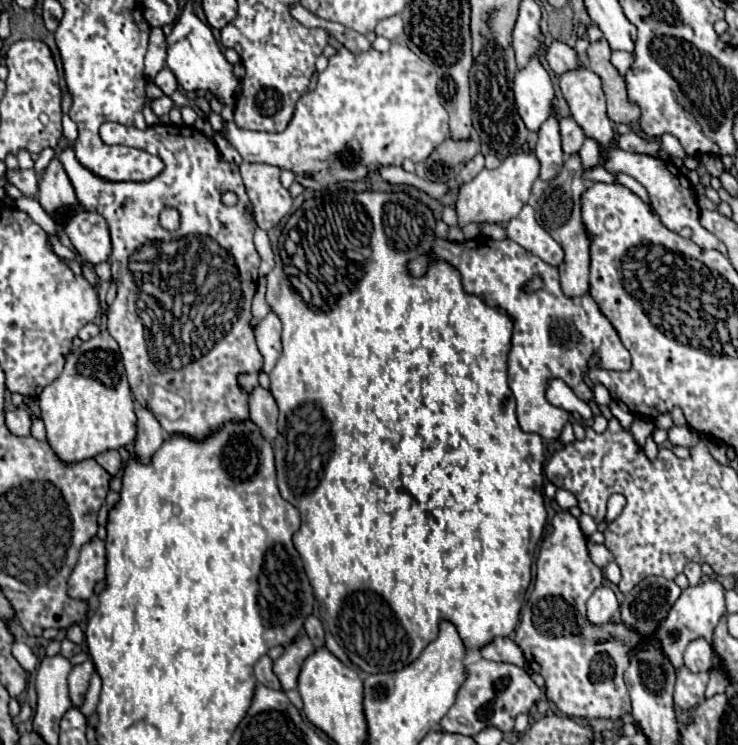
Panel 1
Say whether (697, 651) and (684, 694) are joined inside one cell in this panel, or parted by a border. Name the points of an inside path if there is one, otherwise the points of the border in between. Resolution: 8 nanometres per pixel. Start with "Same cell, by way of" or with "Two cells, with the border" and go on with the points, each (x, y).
Two cells, with the border (683, 665), (686, 665), (692, 672), (709, 672)

